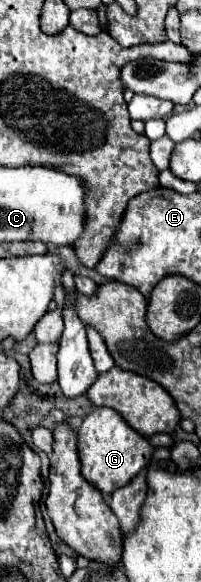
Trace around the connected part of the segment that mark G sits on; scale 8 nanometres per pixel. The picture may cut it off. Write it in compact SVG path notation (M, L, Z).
M93 408L93 412L83 420L77 432L77 450L83 478L103 494L113 494L117 488L127 486L139 474L139 470L149 464L153 456L153 446L149 444L149 440L137 434L111 408Z

